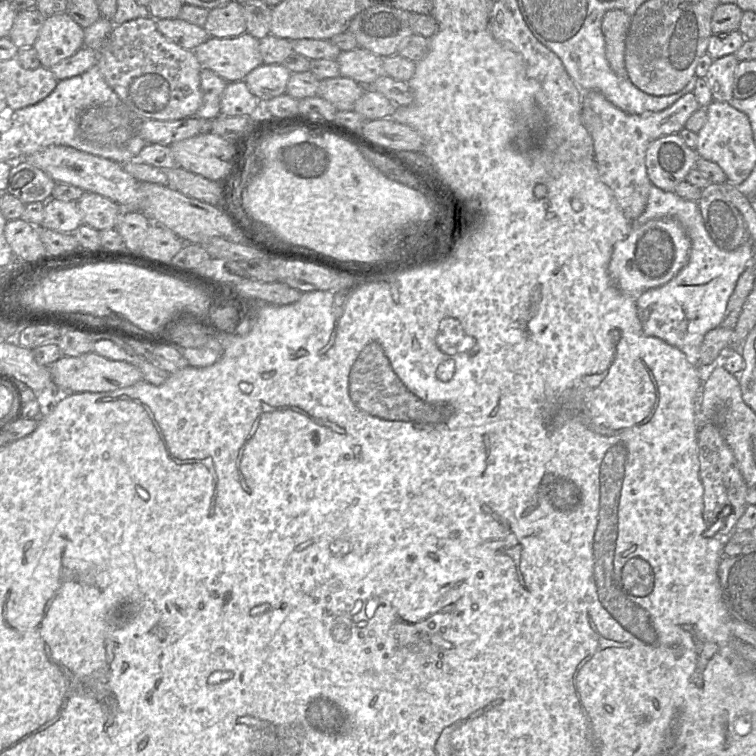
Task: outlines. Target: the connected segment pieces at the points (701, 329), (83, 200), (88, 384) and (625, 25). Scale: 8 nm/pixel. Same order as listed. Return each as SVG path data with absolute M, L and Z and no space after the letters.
M652 184L646 208L633 223L643 225L654 219L676 221L689 237L691 248L688 262L672 280L636 296L637 313L646 335L676 347L691 365L699 367L704 336L720 326L740 275L752 263L755 244L750 239L733 251L719 248L707 232L697 201L686 200Z
M85 191L76 201L84 224L102 231L115 229L123 209L114 201L93 192Z
M88 352L77 357L62 356L56 362L47 366L52 379L61 393L78 392L109 392L125 388L143 380L140 369L126 361L115 361Z
M611 9L604 14L601 25L607 61L612 70L623 78L628 78L625 67L625 42L631 18L621 9Z

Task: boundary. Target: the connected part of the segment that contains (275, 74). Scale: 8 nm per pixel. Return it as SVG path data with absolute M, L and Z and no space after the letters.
M261 64L243 79L249 91L260 101L286 94L291 72L282 64Z

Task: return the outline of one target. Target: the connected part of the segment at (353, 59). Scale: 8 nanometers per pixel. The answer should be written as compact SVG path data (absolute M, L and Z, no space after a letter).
M361 47L341 51L336 61L340 76L351 78L365 87L370 87L376 79L387 75L383 67L383 57Z

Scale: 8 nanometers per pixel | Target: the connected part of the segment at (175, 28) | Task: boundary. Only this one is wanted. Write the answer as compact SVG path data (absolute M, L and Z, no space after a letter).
M179 18L158 19L156 26L162 35L187 50L193 50L210 38L204 27Z

